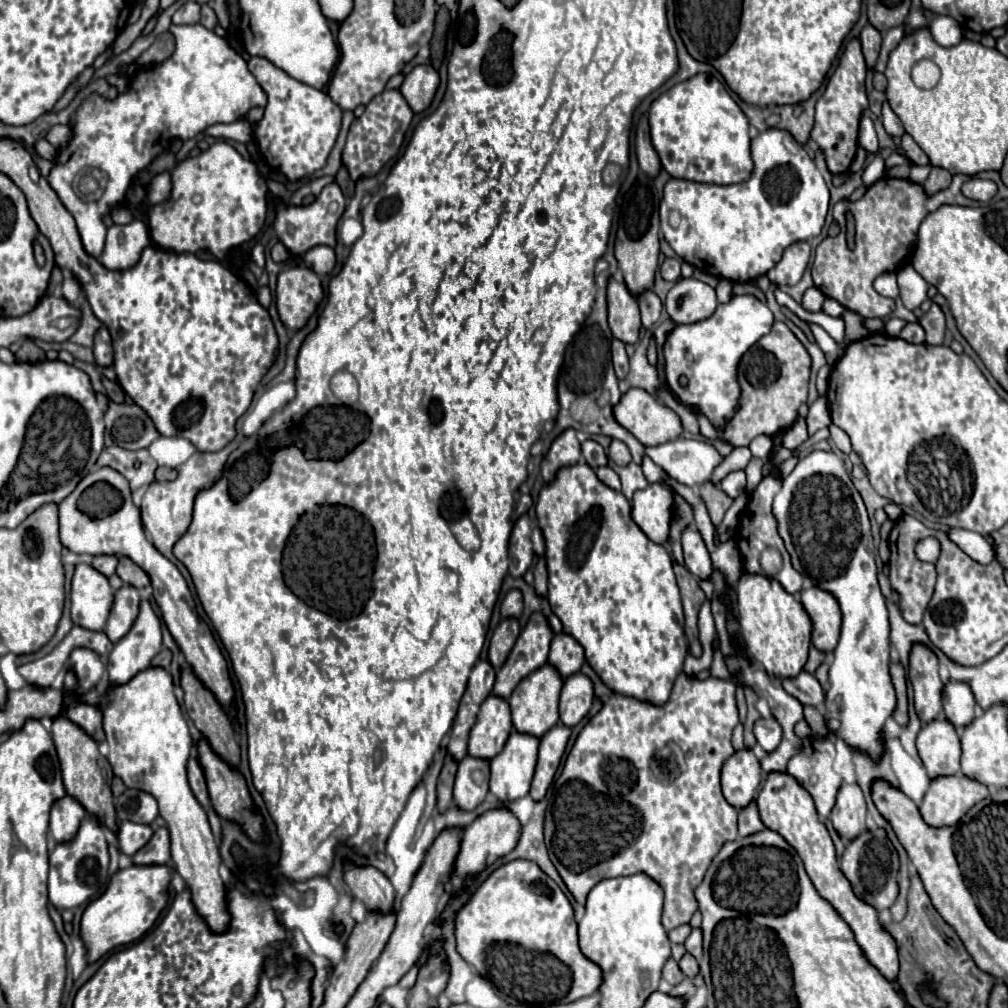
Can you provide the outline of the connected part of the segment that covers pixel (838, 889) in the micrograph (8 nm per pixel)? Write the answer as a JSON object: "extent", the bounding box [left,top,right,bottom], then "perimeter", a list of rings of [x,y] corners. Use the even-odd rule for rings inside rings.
{"extent":[757,772,899,982],"perimeter":[[[769,772],[761,792],[757,794],[757,808],[759,808],[759,816],[761,816],[763,824],[769,830],[779,832],[797,850],[797,854],[801,856],[813,886],[817,888],[817,892],[825,900],[829,900],[833,904],[833,908],[851,926],[851,930],[853,930],[859,946],[863,948],[865,956],[869,958],[869,962],[887,980],[895,982],[897,970],[899,970],[897,946],[893,944],[893,938],[883,930],[883,926],[881,926],[881,922],[877,918],[875,908],[869,908],[869,904],[865,904],[863,900],[859,900],[853,894],[849,880],[839,870],[837,856],[835,856],[835,846],[831,842],[831,836],[829,836],[825,824],[817,818],[817,810],[815,810],[811,794],[791,774],[787,774],[787,772]]]}

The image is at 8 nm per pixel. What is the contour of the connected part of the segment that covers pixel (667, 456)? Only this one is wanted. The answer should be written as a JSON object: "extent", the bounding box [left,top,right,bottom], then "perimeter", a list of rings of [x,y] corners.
{"extent":[647,438,721,486],"perimeter":[[[685,438],[651,446],[647,448],[647,456],[663,468],[671,480],[685,486],[707,482],[713,468],[721,462],[719,452],[709,442]]]}

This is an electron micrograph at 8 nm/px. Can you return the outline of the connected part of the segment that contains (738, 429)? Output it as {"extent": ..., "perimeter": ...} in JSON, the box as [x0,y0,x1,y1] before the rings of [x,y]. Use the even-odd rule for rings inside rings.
{"extent":[721,322,809,446],"perimeter":[[[775,322],[771,332],[749,348],[739,364],[739,384],[743,390],[741,408],[721,432],[721,438],[733,446],[749,446],[755,436],[777,436],[787,432],[797,420],[799,406],[807,402],[809,374],[809,352],[783,322]]]}

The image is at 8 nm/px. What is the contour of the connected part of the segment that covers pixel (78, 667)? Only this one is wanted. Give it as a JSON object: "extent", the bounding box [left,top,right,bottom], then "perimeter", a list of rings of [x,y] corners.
{"extent":[69,648,105,692],"perimeter":[[[75,648],[69,656],[69,668],[77,674],[79,688],[83,692],[91,690],[101,680],[105,670],[99,654],[89,648]]]}

